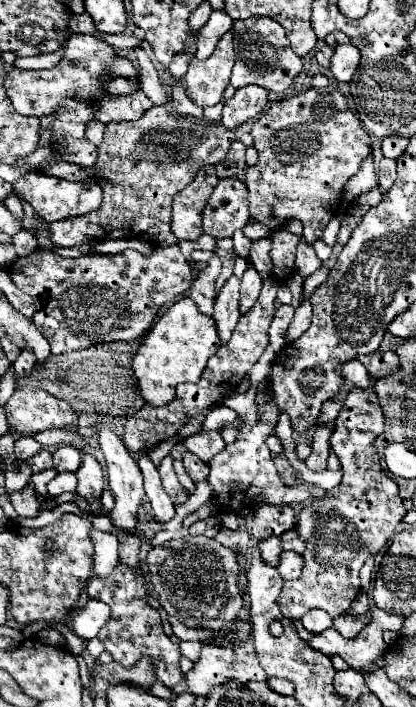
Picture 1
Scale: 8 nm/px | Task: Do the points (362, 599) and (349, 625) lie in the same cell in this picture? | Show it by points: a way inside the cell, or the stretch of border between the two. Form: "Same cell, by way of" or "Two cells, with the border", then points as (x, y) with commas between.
Two cells, with the border (345, 614), (359, 616), (369, 612)

